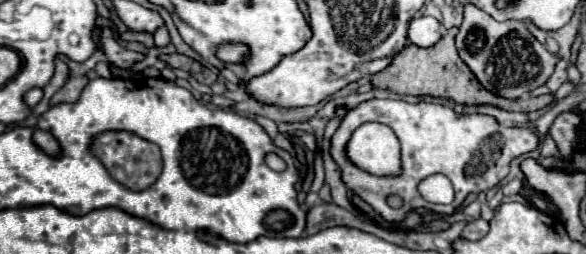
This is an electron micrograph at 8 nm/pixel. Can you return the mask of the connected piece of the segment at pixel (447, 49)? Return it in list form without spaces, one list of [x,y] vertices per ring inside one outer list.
[[[448,29],[442,39],[428,47],[428,49],[422,49],[422,47],[416,47],[416,45],[408,45],[402,53],[398,53],[392,63],[376,73],[372,77],[372,85],[378,87],[378,89],[390,89],[398,95],[416,95],[416,97],[422,97],[422,95],[430,95],[430,97],[442,97],[442,99],[452,99],[454,103],[462,103],[462,105],[494,105],[498,109],[504,109],[504,111],[534,111],[534,109],[542,109],[546,105],[550,105],[554,101],[554,95],[548,93],[548,95],[540,95],[536,99],[516,99],[516,101],[510,101],[510,99],[502,99],[490,91],[486,91],[478,79],[472,75],[472,71],[466,67],[466,63],[458,57],[456,53],[456,47],[454,47],[454,37],[456,37],[458,29]]]

